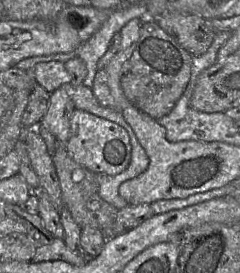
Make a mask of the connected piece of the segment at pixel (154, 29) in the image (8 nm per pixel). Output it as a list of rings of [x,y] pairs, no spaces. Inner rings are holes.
[[[143,19],[139,39],[124,63],[121,88],[132,105],[157,120],[168,114],[183,94],[191,76],[193,56],[153,20]]]

